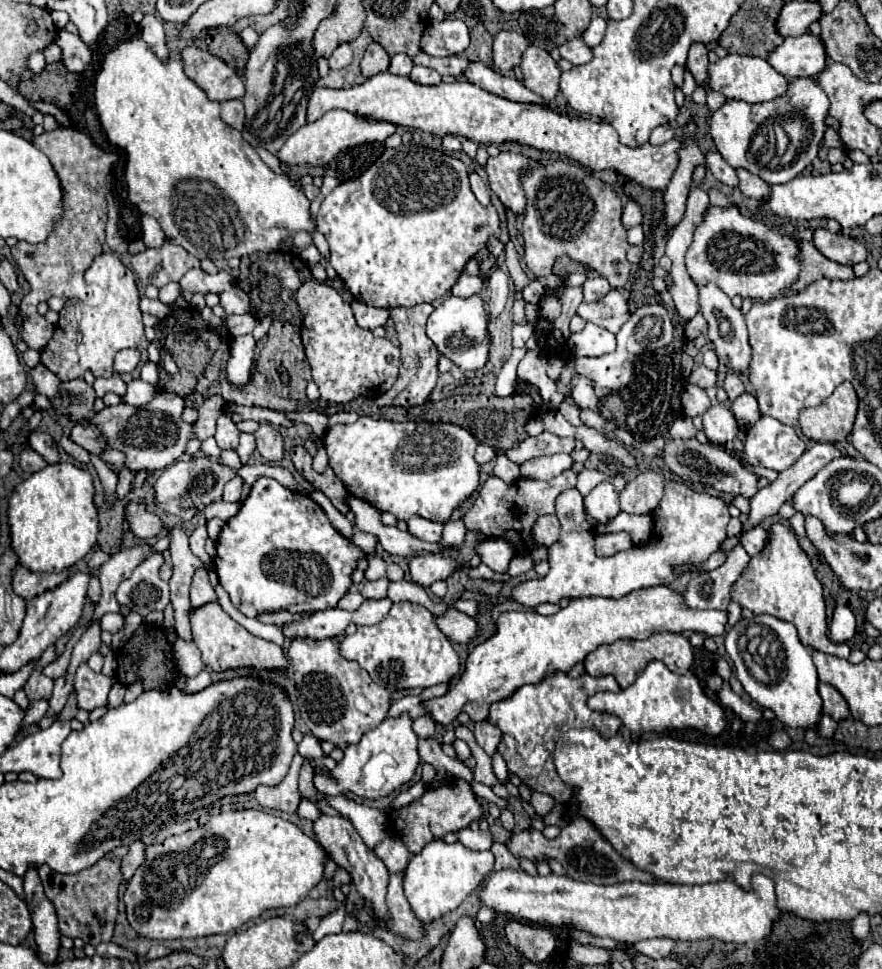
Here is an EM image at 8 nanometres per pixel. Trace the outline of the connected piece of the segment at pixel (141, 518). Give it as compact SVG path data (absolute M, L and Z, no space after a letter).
M131 503L127 507L127 517L129 517L129 525L131 525L131 531L141 537L141 539L151 539L155 537L161 529L163 529L163 521L149 513L143 505L139 503Z

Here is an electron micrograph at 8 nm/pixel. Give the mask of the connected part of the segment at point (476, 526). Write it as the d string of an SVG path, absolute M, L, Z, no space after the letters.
M573 469L563 471L561 475L549 479L549 481L531 481L531 479L519 479L513 485L505 485L499 477L489 477L483 487L479 489L479 495L473 503L473 507L465 515L465 525L469 531L479 531L485 537L503 537L513 543L517 553L527 553L531 547L531 529L539 515L553 513L555 511L555 497L575 487L577 473Z

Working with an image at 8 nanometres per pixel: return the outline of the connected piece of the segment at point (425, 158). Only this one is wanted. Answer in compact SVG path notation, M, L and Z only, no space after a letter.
M407 143L407 145L401 145L397 149L385 149L383 155L365 173L361 173L361 177L339 183L321 203L321 209L319 209L319 215L317 215L317 229L319 229L319 233L325 235L329 247L331 247L331 267L345 281L345 285L349 287L353 297L361 303L367 303L367 305L373 305L373 307L385 307L385 309L413 307L417 303L433 303L435 299L445 297L451 291L451 287L455 285L455 281L459 279L465 263L487 245L489 237L499 237L499 233L501 233L499 215L497 215L495 207L493 205L485 207L475 199L475 195L469 187L469 177L467 177L465 163L461 159L445 155L443 151L429 149L429 147L423 147L423 145L417 145L417 143Z

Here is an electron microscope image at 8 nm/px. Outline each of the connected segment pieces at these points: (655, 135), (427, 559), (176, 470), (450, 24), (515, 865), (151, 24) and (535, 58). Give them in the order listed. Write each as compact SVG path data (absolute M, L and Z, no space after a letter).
M659 125L653 133L651 133L651 139L649 139L649 143L653 143L653 145L661 145L661 143L665 143L665 141L669 141L669 139L673 139L675 137L675 129L671 127L671 125Z
M423 553L411 559L409 575L417 585L429 587L439 579L447 579L457 567L461 567L457 559L445 557L441 553Z
M191 457L183 461L175 461L167 469L161 471L159 479L153 483L155 489L155 503L167 513L179 515L183 521L191 519L197 511L207 507L209 503L219 499L225 483L235 475L235 469L219 463L213 457Z
M445 19L441 23L431 23L423 33L421 49L433 57L461 55L469 45L469 31L461 19Z
M493 843L491 847L493 855L495 855L495 869L521 869L519 867L519 859L513 857L513 853L509 853L509 849L503 843Z
M149 13L143 17L143 21L139 23L141 29L141 39L149 45L149 49L155 53L155 57L163 63L169 61L169 49L165 47L165 31L163 31L163 21Z
M531 45L521 61L521 71L523 71L523 85L537 93L543 101L551 103L559 91L559 67L553 61L553 57Z

